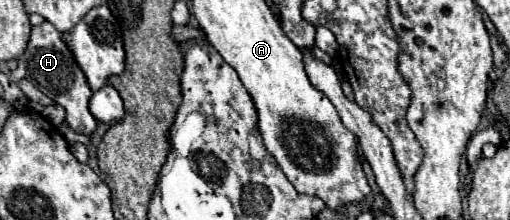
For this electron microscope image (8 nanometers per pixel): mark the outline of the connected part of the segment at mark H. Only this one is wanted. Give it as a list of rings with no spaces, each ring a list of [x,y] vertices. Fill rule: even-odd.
[[[42,21],[40,25],[32,27],[32,35],[28,41],[28,47],[24,51],[24,59],[28,63],[28,73],[26,79],[34,83],[46,97],[50,97],[54,103],[62,105],[66,109],[66,123],[76,131],[76,133],[94,133],[98,127],[98,121],[92,117],[88,111],[88,101],[92,97],[92,91],[86,83],[84,73],[72,59],[68,47],[62,41],[62,35],[54,29],[52,23]]]

